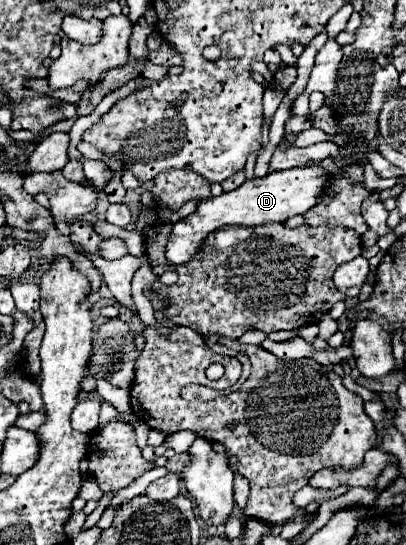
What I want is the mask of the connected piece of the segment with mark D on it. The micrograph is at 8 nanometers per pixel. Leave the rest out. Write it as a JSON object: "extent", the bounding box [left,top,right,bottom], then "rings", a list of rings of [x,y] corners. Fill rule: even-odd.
{"extent":[166,166,330,264],"rings":[[[302,166],[302,168],[288,168],[280,172],[270,172],[264,178],[246,180],[240,188],[232,192],[224,192],[218,198],[202,200],[198,210],[188,218],[174,224],[166,258],[170,264],[186,264],[190,256],[194,256],[204,242],[204,238],[220,230],[224,226],[258,226],[266,222],[284,222],[296,214],[306,214],[312,206],[322,202],[324,192],[330,190],[330,172],[320,166]]]}

